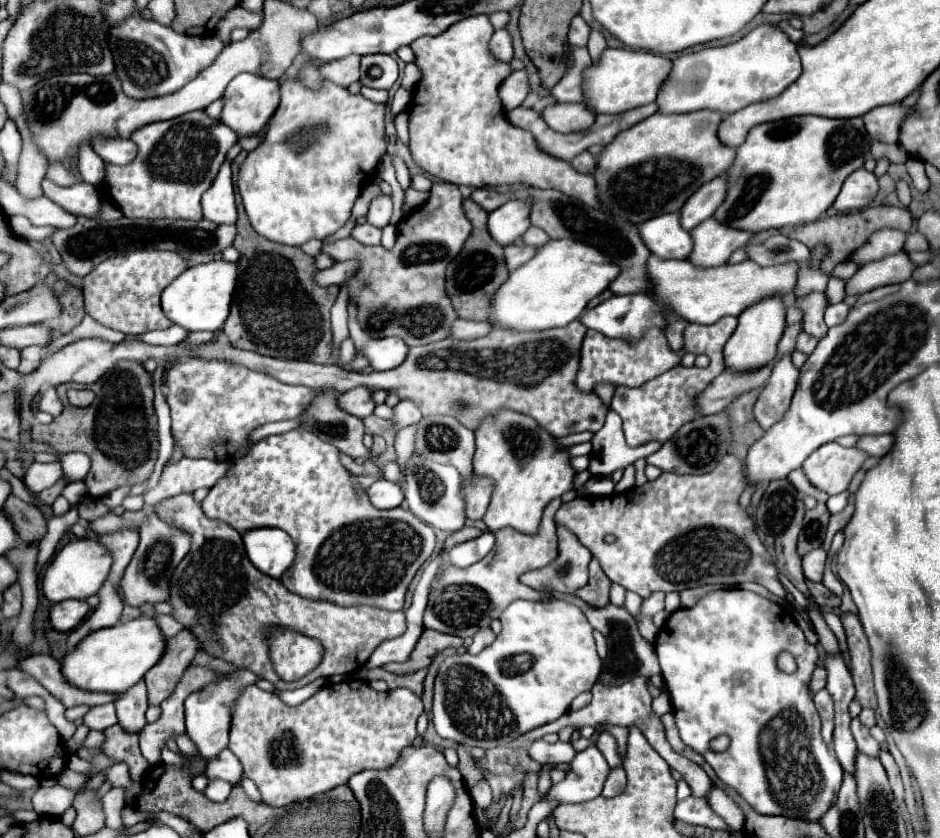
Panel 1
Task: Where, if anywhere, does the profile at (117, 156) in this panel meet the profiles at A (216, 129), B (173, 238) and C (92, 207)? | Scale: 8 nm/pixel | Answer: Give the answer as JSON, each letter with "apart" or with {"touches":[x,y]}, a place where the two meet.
{"A":{"touches":[130,162]},"B":"apart","C":"apart"}

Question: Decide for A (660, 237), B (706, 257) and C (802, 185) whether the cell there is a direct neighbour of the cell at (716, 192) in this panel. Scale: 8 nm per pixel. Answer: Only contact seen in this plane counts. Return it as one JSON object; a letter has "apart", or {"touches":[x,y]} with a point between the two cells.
{"A":{"touches":[680,224]},"B":{"touches":[700,222]},"C":{"touches":[724,195]}}

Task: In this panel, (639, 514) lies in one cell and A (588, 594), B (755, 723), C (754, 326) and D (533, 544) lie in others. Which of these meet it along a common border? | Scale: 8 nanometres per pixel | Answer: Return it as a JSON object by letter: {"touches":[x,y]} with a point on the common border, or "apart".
{"A":{"touches":[602,568]},"B":{"touches":[724,586]},"C":"apart","D":{"touches":[555,513]}}

